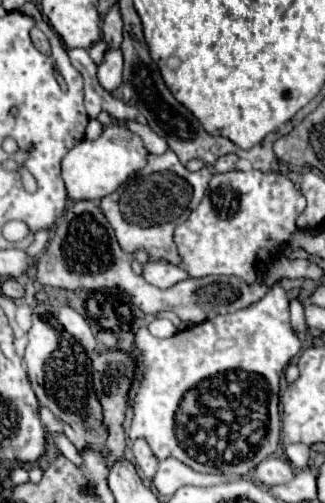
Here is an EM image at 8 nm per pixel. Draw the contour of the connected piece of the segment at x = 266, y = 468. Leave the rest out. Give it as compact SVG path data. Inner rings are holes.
M267 458L263 460L257 468L255 468L255 478L267 486L273 484L285 484L293 478L293 468L289 462L281 460L281 458Z

